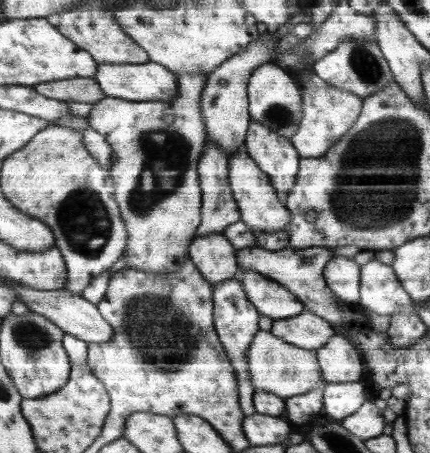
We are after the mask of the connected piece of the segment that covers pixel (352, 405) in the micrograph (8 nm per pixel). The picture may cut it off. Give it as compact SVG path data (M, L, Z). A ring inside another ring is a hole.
M359 381L329 383L323 388L323 413L336 421L345 420L364 404L364 387Z

